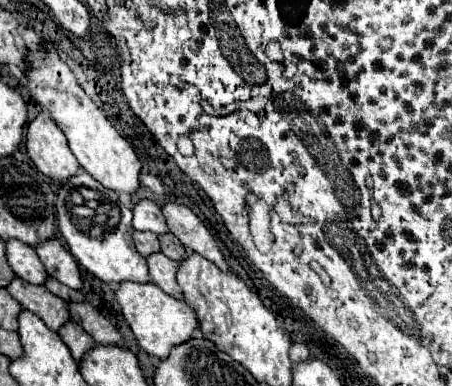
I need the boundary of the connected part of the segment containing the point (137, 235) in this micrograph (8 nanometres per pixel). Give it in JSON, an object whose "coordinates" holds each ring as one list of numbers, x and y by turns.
{"coordinates":[[133,231,133,243,143,257,159,251,159,239,155,233,149,231]]}

